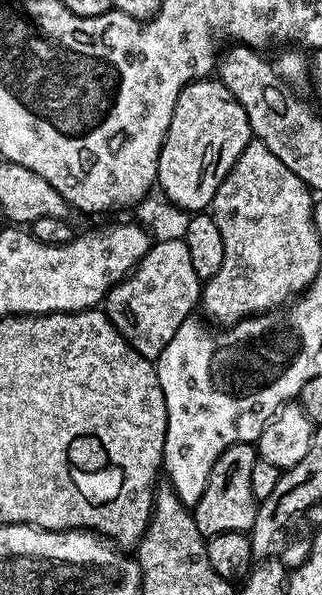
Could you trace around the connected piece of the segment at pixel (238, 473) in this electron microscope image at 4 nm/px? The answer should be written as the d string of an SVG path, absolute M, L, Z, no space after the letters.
M237 441L214 463L210 471L210 479L206 483L206 491L202 491L202 499L194 507L194 516L198 531L204 538L219 533L243 533L251 530L256 522L257 499L250 487L250 475L254 471L254 463L258 460L255 444Z

